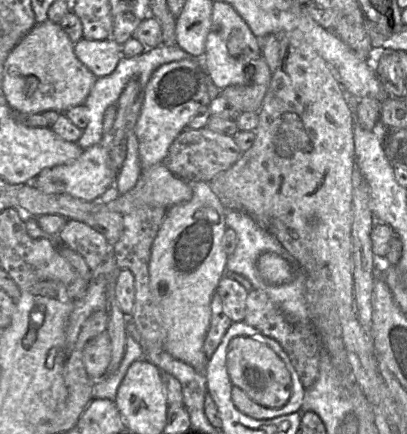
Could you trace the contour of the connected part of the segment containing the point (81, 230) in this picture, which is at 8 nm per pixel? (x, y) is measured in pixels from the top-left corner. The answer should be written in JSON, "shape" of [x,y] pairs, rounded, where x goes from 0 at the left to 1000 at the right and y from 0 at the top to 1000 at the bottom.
{"shape":[[[167,507],[140,546],[150,562],[197,585],[224,624],[236,620],[275,576],[275,565],[256,541],[201,509]]]}

